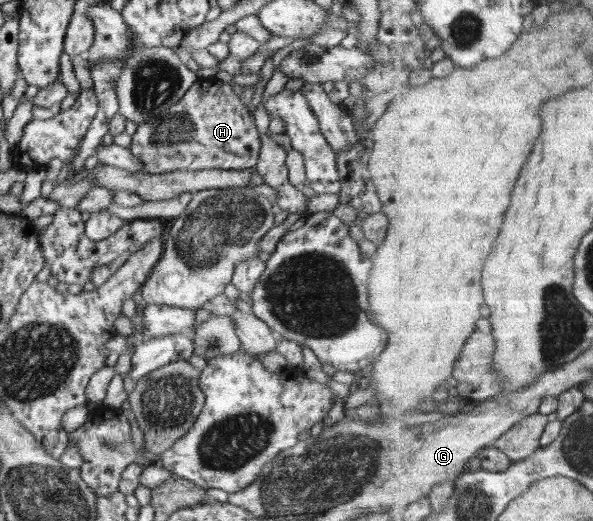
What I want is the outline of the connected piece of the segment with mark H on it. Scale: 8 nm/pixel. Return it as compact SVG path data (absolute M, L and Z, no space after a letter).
M217 77L199 78L183 97L157 118L139 125L131 135L129 151L144 163L143 171L152 174L172 171L195 171L202 169L249 169L254 167L260 154L260 133L248 107L242 102L239 92Z

